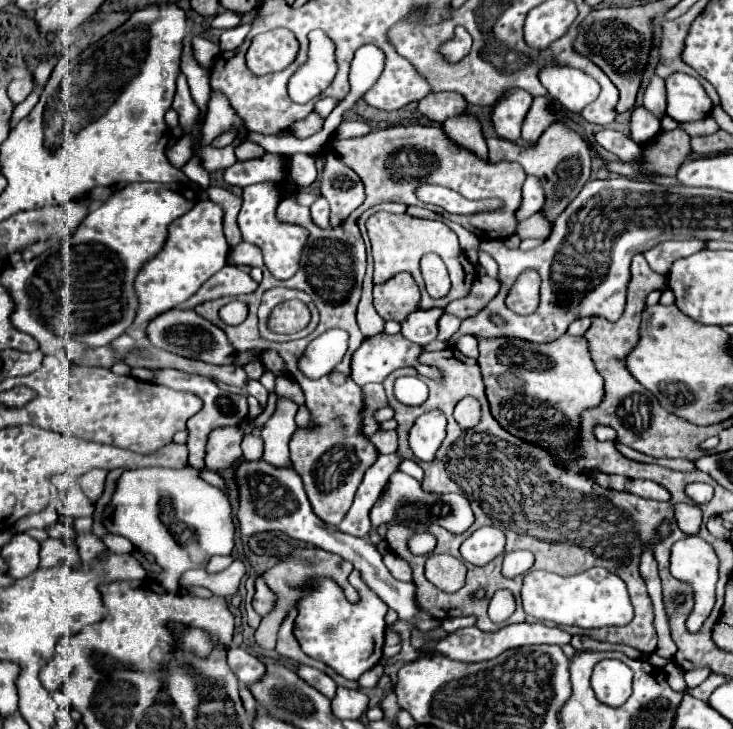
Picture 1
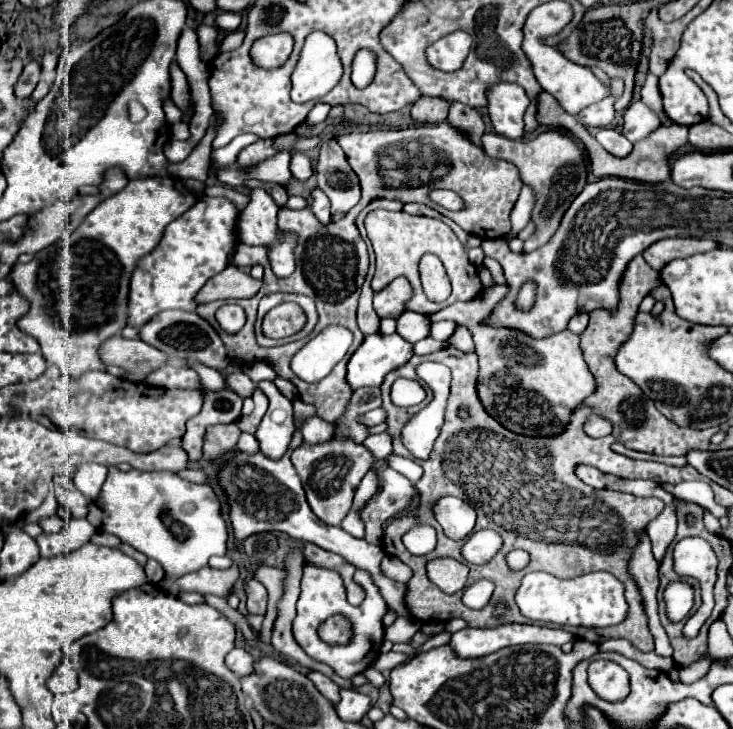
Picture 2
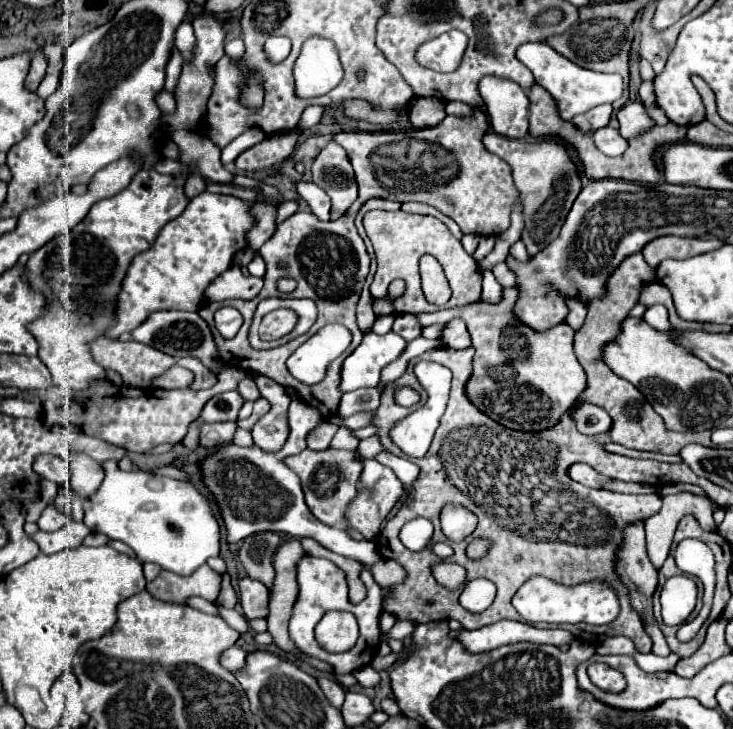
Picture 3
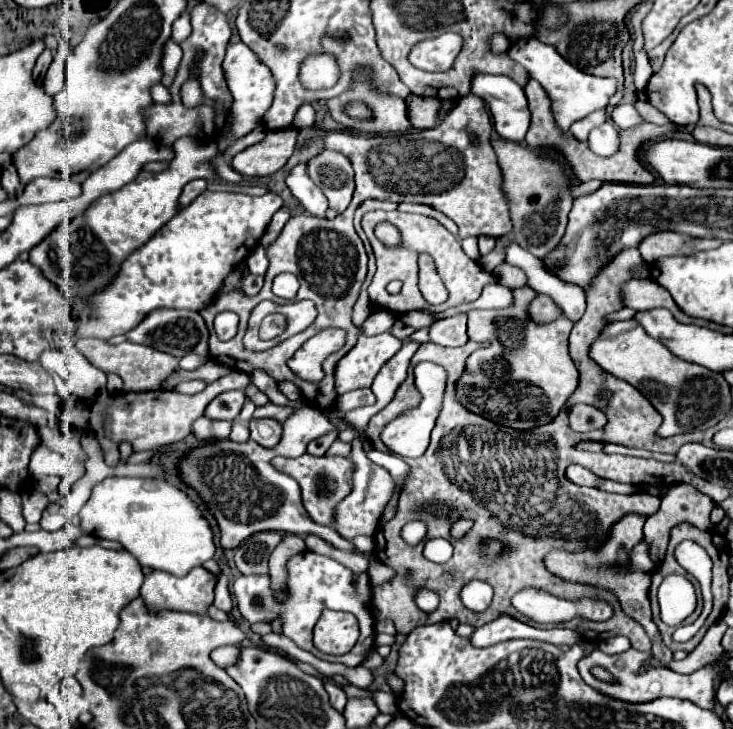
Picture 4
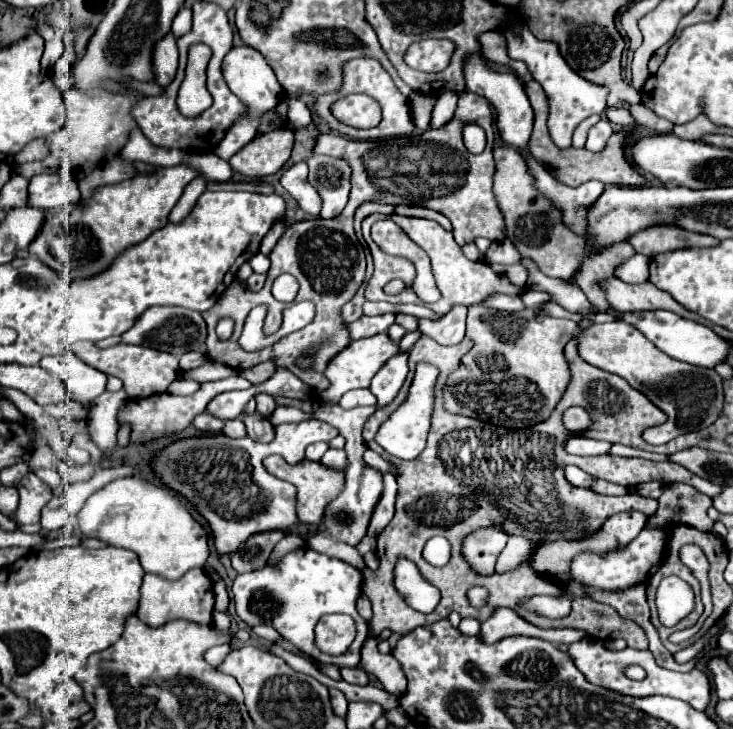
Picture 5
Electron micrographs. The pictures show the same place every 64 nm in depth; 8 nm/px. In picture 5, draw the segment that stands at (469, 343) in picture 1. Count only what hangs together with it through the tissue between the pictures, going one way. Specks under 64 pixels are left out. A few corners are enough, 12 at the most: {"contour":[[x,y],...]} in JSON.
{"contour":[[466,306],[436,322],[420,320],[418,330],[444,346],[460,344]]}

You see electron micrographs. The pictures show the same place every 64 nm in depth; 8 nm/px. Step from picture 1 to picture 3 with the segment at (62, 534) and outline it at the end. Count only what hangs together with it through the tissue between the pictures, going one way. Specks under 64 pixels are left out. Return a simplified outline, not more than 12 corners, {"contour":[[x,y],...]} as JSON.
{"contour":[[56,506],[42,512],[40,530],[60,530],[68,518]]}

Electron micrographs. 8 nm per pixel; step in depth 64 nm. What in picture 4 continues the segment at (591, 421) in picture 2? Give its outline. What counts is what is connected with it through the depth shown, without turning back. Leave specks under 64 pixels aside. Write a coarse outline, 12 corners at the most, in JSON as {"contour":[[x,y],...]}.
{"contour":[[590,404],[568,410],[574,432],[606,426],[606,414]]}

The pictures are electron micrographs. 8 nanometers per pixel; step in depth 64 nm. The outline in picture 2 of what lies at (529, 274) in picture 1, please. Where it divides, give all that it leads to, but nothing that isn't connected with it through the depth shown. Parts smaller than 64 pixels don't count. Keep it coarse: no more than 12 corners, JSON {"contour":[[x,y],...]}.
{"contour":[[524,282],[516,308],[528,310],[536,300],[536,284]]}

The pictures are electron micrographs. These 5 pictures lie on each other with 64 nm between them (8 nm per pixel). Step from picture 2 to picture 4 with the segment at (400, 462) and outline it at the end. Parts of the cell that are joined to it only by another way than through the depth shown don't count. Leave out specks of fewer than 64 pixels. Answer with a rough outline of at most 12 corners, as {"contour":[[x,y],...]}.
{"contour":[[372,450],[368,458],[388,468],[398,484],[410,476],[410,466],[396,454]]}

